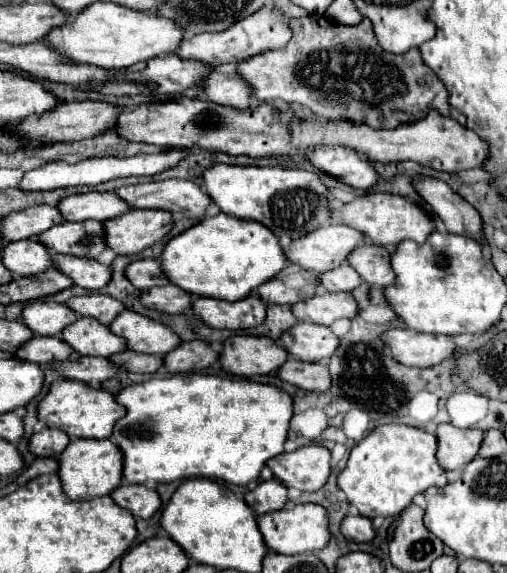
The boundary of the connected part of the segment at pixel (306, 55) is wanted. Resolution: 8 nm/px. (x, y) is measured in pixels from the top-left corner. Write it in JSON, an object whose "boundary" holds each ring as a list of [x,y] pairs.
{"boundary":[[[299,17],[289,21],[291,27],[291,41],[275,51],[263,51],[259,55],[253,55],[237,65],[237,73],[245,79],[245,83],[253,89],[253,95],[263,103],[301,103],[309,111],[313,111],[317,117],[323,119],[337,119],[345,117],[353,123],[367,123],[373,129],[395,129],[405,123],[419,121],[427,117],[429,111],[439,111],[443,117],[451,115],[451,107],[447,103],[447,89],[423,65],[419,51],[409,49],[403,55],[393,55],[383,49],[379,49],[379,43],[375,41],[375,35],[371,33],[371,21],[363,19],[359,25],[341,25],[327,17]]]}

